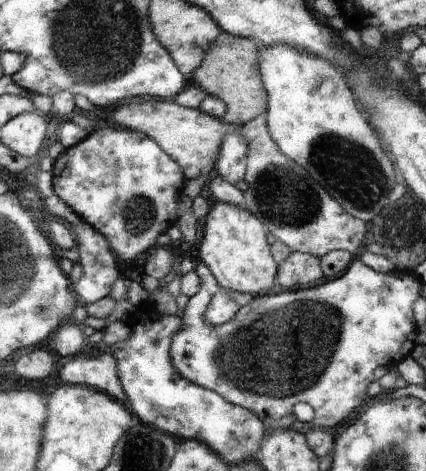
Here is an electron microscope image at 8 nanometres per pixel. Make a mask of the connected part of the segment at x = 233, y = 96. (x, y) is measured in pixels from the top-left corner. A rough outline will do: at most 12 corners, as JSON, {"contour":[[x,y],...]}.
{"contour":[[222,31],[191,72],[241,127],[267,111],[260,44]]}

